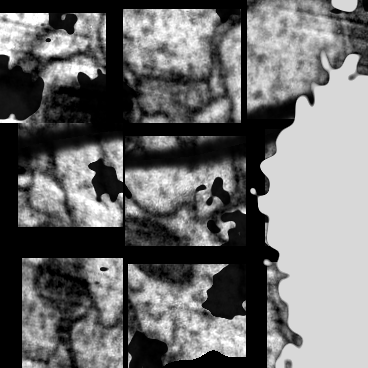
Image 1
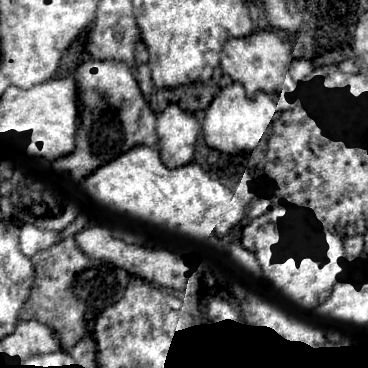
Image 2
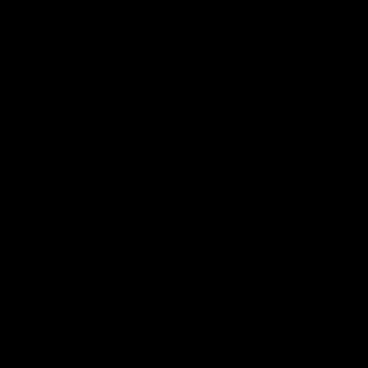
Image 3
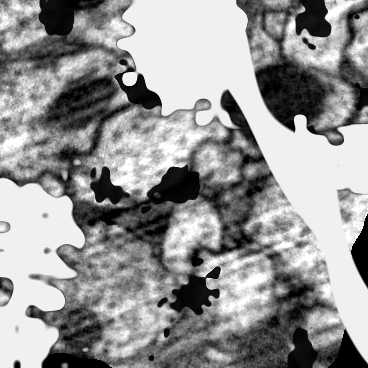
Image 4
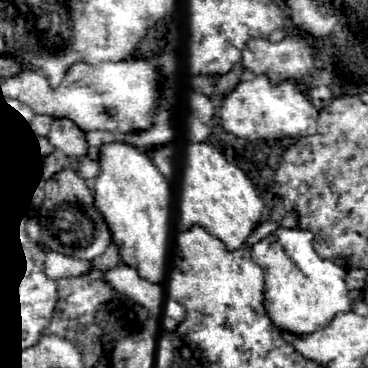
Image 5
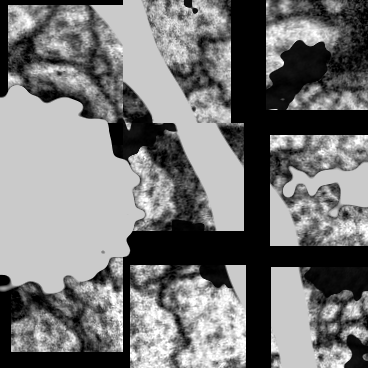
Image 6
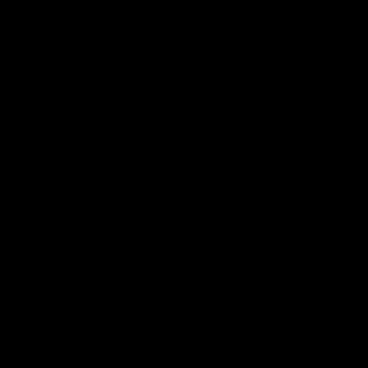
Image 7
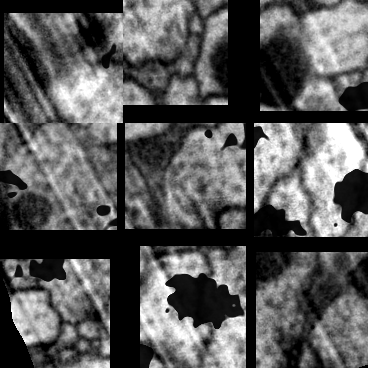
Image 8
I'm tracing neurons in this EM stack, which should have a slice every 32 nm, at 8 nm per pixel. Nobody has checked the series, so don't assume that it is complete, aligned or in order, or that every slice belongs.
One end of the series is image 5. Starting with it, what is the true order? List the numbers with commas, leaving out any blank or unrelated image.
5, 2, 6, 8, 4, 1

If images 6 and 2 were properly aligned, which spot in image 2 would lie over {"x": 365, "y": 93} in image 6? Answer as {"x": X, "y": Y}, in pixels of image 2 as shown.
{"x": 351, "y": 64}

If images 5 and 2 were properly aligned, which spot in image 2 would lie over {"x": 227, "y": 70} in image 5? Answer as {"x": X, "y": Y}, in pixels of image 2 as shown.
{"x": 208, "y": 77}

